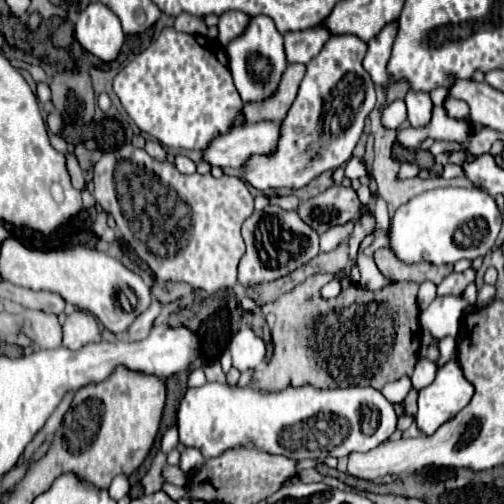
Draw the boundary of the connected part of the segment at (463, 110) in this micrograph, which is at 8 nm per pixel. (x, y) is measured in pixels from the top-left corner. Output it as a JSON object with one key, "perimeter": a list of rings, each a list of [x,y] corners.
{"perimeter":[[[452,96],[446,98],[444,108],[446,108],[446,114],[448,114],[450,118],[468,118],[468,116],[470,116],[468,104],[466,104],[464,100],[458,100],[458,98],[452,98]]]}

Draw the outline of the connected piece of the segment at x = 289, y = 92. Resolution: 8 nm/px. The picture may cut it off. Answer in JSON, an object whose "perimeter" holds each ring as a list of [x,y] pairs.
{"perimeter":[[[288,64],[284,76],[282,76],[282,82],[278,86],[278,92],[270,98],[270,100],[264,100],[262,104],[244,104],[244,116],[248,122],[260,122],[260,120],[274,120],[274,122],[280,122],[286,118],[296,94],[298,94],[298,84],[302,82],[302,76],[306,72],[306,66],[304,64]]]}

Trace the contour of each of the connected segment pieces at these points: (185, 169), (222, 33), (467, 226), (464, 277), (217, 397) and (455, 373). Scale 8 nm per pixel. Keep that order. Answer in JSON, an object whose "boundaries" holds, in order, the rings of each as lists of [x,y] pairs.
{"boundaries":[[[[178,154],[178,156],[174,158],[174,166],[176,166],[182,174],[192,174],[192,172],[196,172],[196,164],[194,164],[188,156],[182,156],[182,154]]],[[[238,10],[224,12],[220,16],[220,22],[218,22],[218,42],[222,46],[228,46],[234,38],[238,38],[246,30],[248,24],[250,24],[250,16],[248,14],[238,12]]],[[[436,188],[414,196],[394,212],[388,228],[388,248],[404,264],[454,264],[462,258],[486,256],[498,238],[500,226],[502,214],[490,194],[476,188]]],[[[472,268],[464,272],[450,272],[440,284],[438,284],[438,296],[460,296],[468,284],[474,282],[476,272]]],[[[208,382],[200,388],[190,388],[178,408],[180,442],[198,448],[206,460],[236,446],[254,446],[290,460],[348,456],[352,452],[368,452],[386,442],[396,430],[396,422],[394,406],[370,386],[336,390],[288,386],[280,392],[262,394],[254,388]]],[[[448,360],[438,368],[432,384],[420,390],[416,422],[424,434],[434,434],[450,416],[456,416],[474,396],[474,386],[466,380],[462,366]]]]}

